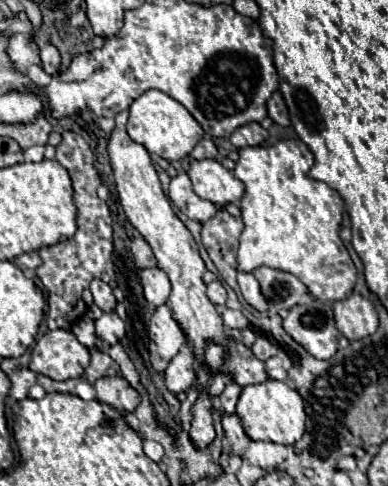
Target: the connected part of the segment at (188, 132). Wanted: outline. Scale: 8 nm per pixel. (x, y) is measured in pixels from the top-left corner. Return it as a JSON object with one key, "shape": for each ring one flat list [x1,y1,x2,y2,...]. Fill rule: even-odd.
{"shape":[[151,89,133,101,133,105,129,107,127,133,133,141,145,145,149,153,155,153,167,161,185,159,193,151,193,147,199,143,199,139,205,135,201,125,193,119,193,115,179,101,171,99,169,95,157,89]]}

